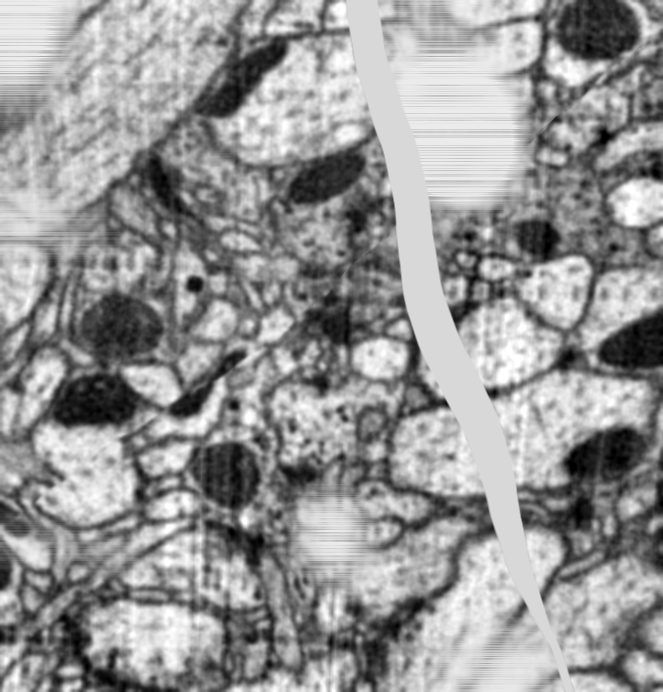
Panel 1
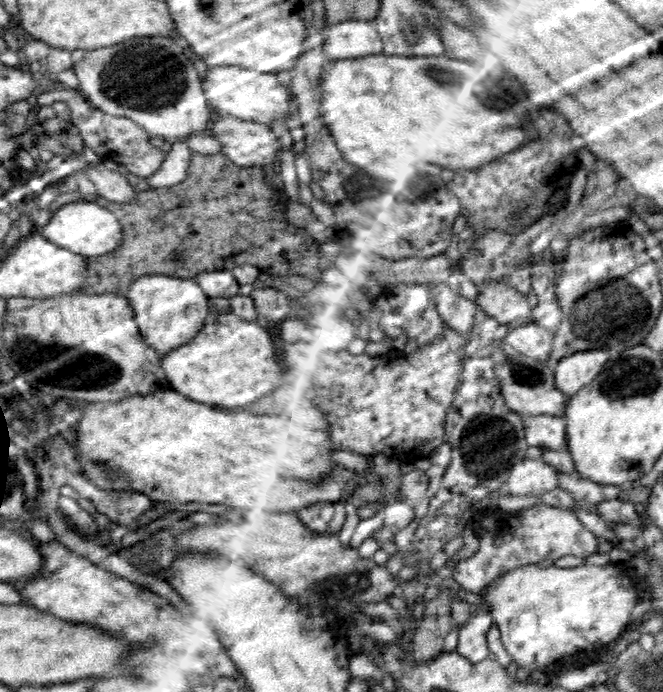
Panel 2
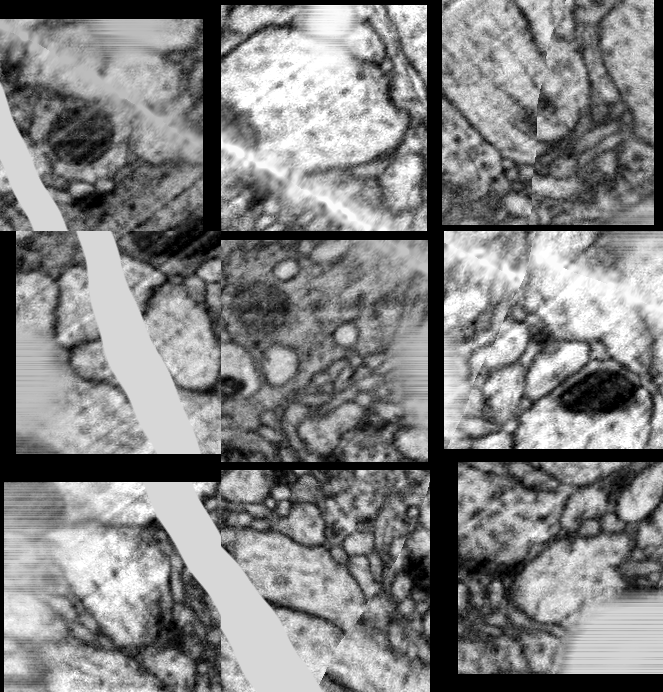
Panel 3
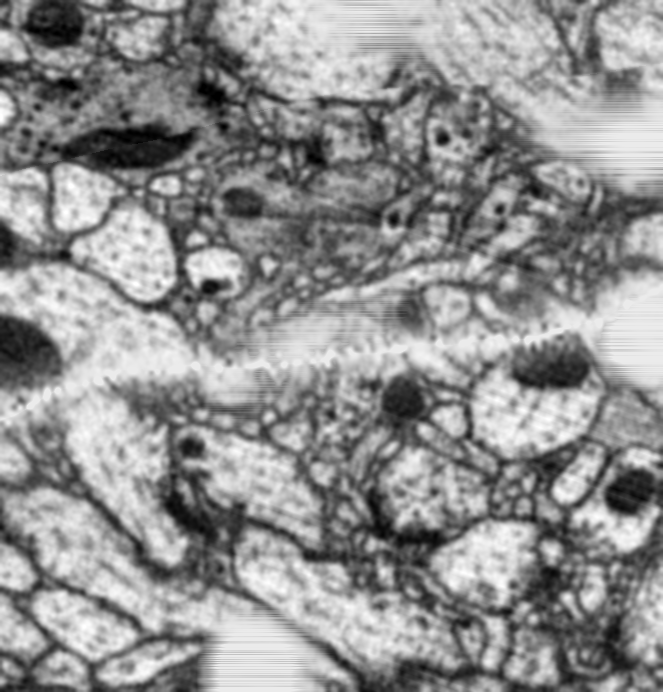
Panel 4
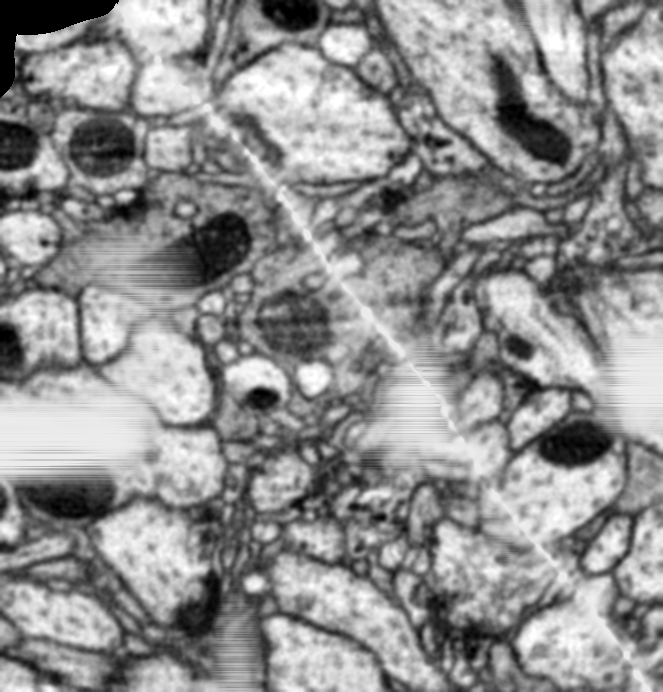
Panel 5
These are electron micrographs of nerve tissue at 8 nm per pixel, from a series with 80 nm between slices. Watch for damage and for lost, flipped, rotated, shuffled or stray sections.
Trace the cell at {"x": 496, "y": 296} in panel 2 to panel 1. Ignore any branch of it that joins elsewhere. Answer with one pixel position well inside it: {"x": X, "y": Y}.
{"x": 219, "y": 321}

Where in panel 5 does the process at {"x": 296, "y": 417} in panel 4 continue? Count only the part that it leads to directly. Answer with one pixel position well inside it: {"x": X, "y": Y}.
{"x": 324, "y": 540}

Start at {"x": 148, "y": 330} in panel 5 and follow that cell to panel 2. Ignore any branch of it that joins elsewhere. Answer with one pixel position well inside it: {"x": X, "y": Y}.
{"x": 232, "y": 362}

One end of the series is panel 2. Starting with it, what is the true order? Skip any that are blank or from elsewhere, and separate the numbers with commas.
2, 1, 4, 3, 5

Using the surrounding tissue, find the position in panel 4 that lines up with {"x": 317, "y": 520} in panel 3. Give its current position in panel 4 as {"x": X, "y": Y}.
{"x": 300, "y": 426}

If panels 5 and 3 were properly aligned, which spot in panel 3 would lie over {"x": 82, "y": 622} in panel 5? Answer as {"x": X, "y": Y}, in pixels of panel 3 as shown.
{"x": 38, "y": 626}

